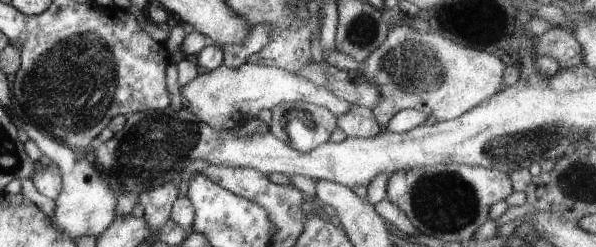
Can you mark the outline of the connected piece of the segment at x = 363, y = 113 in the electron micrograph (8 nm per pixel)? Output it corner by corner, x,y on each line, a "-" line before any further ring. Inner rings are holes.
353,105
349,113
337,116
337,125
352,138
369,138
381,133
381,127
369,107

